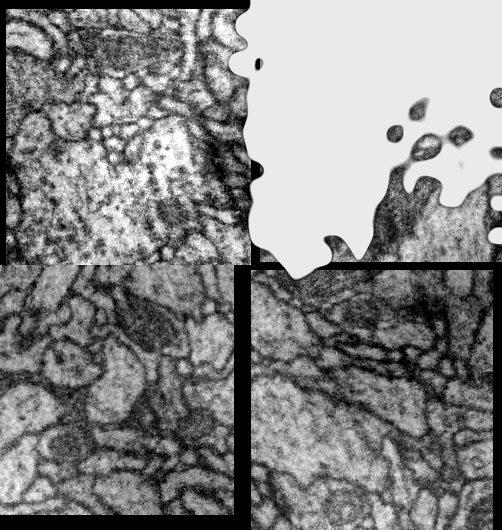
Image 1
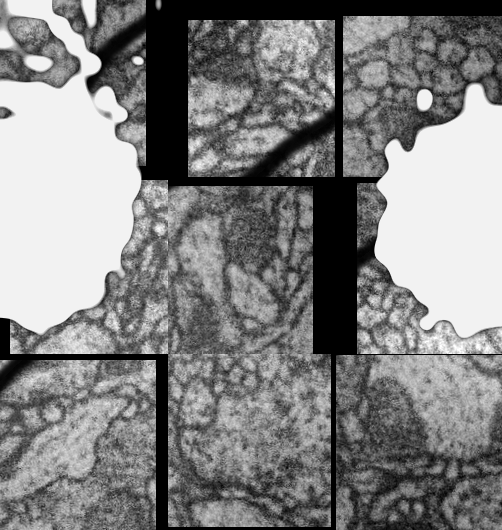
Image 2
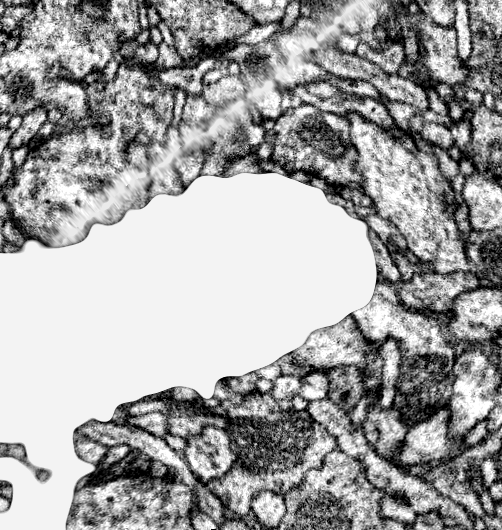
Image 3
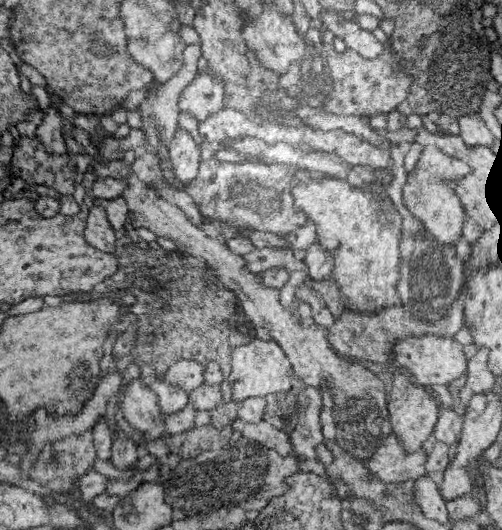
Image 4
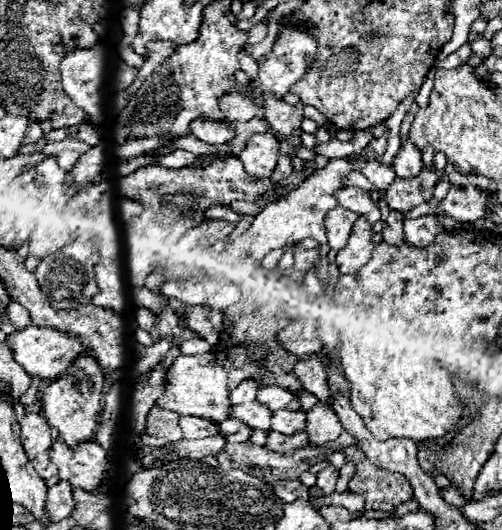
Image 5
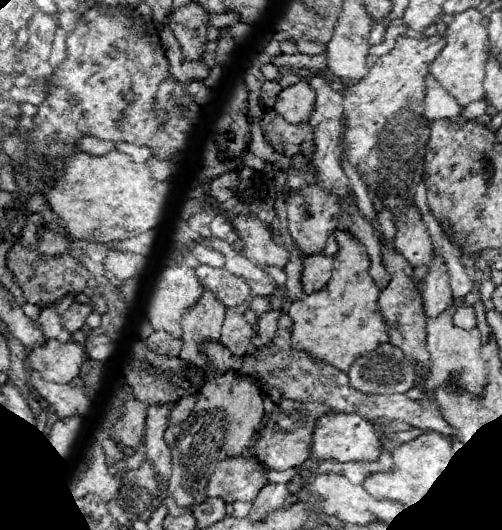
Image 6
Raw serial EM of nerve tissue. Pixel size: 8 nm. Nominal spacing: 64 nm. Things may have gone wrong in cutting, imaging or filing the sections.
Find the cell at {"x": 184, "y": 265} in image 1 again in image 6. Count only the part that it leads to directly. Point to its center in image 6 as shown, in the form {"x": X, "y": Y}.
{"x": 423, "y": 464}

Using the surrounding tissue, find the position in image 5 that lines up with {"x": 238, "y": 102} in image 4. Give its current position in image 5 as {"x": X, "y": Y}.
{"x": 196, "y": 106}

